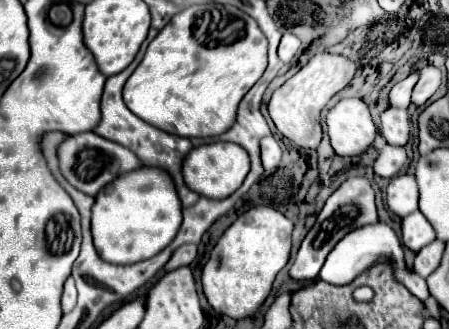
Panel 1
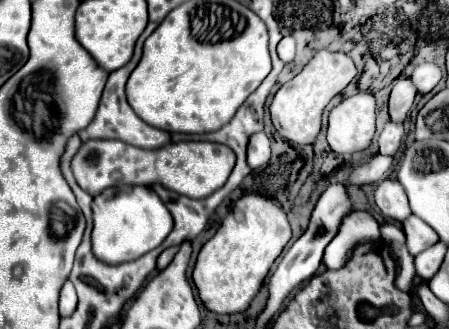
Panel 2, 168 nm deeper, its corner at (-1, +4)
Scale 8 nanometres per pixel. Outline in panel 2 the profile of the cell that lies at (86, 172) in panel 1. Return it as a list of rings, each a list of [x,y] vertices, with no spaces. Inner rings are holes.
[[[88,140],[76,152],[72,160],[72,172],[82,190],[92,196],[98,196],[102,190],[120,184],[160,184],[166,190],[178,192],[188,198],[206,198],[216,192],[228,180],[234,168],[236,156],[224,144],[214,142],[178,142],[166,144],[166,148],[144,150],[128,146],[120,140]]]

